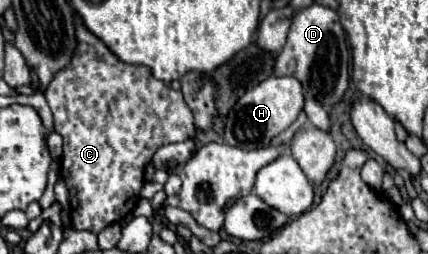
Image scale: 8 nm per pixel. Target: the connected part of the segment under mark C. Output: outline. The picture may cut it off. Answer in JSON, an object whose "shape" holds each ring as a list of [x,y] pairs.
{"shape":[[[76,18],[76,36],[80,36],[80,48],[76,48],[76,56],[72,58],[72,64],[64,72],[56,74],[56,80],[52,80],[52,84],[48,84],[48,92],[44,92],[44,96],[48,100],[48,106],[50,106],[52,114],[54,114],[54,130],[64,138],[64,146],[62,146],[64,154],[62,154],[62,160],[60,160],[60,174],[62,174],[62,178],[66,182],[68,192],[70,192],[70,220],[72,220],[72,228],[76,228],[76,230],[90,230],[90,232],[98,234],[102,228],[106,228],[108,224],[120,222],[122,218],[126,218],[126,214],[130,214],[136,208],[136,204],[138,204],[136,198],[140,198],[140,188],[144,184],[144,168],[150,164],[150,160],[156,154],[156,150],[166,146],[166,144],[184,142],[188,138],[194,138],[196,136],[196,128],[192,124],[192,112],[184,104],[182,92],[168,88],[162,80],[156,80],[146,66],[126,64],[126,68],[124,68],[124,62],[120,62],[106,48],[106,44],[100,38],[96,38],[92,32],[88,32],[78,18]]]}

